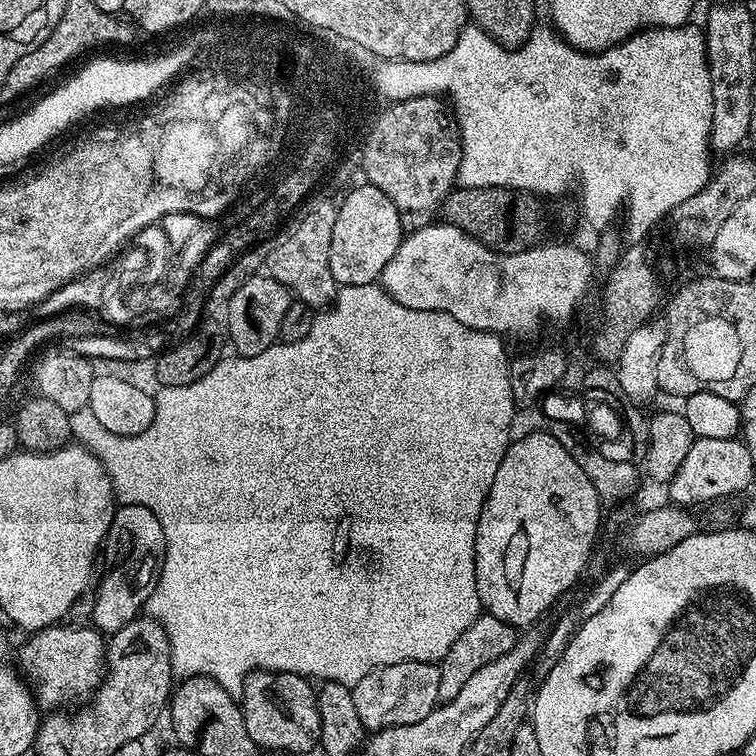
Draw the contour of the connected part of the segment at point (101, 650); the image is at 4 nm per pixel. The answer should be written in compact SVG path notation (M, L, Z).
M53 626L33 631L29 636L32 637L20 648L18 668L41 709L63 709L71 705L68 704L71 700L84 695L87 697L103 680L106 671L106 640L95 628Z

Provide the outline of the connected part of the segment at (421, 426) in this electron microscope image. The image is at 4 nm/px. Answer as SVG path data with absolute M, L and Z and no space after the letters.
M379 283L363 284L362 286L343 285L337 291L335 300L327 308L316 312L314 326L310 326L310 334L298 342L272 344L262 354L253 356L225 355L198 382L190 382L190 386L160 389L155 396L156 409L149 428L134 437L122 437L111 433L102 426L94 414L86 407L80 412L71 415L73 437L83 447L90 449L102 462L106 474L112 480L112 490L115 499L120 504L137 504L146 506L158 518L162 526L162 534L166 534L166 550L164 551L164 565L160 571L158 582L154 586L154 594L150 594L146 605L147 615L157 620L166 630L170 650L172 651L172 670L177 677L209 676L216 680L222 690L226 690L232 697L240 698L244 694L244 679L257 670L265 672L289 672L299 676L307 676L316 682L338 682L349 686L362 682L370 670L390 666L394 662L426 662L436 664L444 659L450 646L462 638L462 634L470 627L470 622L482 615L478 586L476 585L476 531L478 518L482 514L482 506L486 502L486 494L490 494L490 485L494 482L494 474L498 474L498 466L502 466L502 458L506 454L508 445L513 439L512 419L516 416L518 405L512 387L510 386L510 352L504 349L505 341L494 332L479 332L470 326L462 326L448 312L427 312L426 310L410 310L410 306L402 306L402 302L394 302L388 296L387 290Z

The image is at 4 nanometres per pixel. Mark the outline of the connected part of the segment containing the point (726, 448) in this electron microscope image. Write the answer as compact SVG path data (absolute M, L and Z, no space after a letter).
M696 438L693 439L690 451L678 469L678 474L666 486L666 492L673 505L693 506L692 504L708 504L711 500L720 500L723 496L732 496L740 492L752 480L754 462L750 458L750 450L743 439L733 438Z

